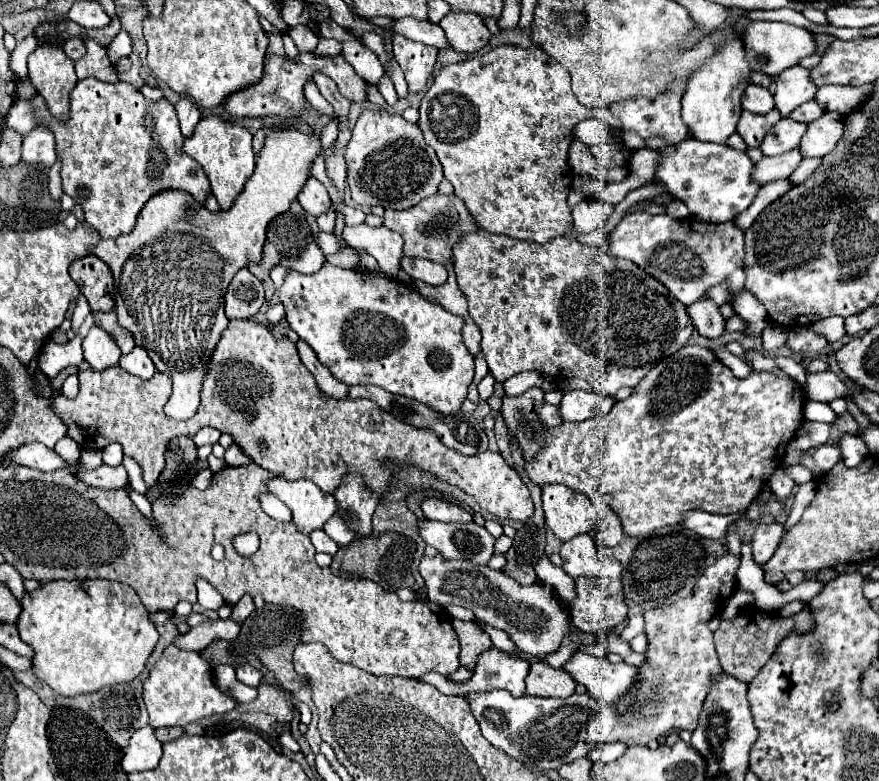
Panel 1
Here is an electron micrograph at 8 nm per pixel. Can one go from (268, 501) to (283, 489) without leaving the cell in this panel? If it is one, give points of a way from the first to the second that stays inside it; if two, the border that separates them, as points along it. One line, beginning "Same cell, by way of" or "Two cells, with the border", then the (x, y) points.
Two cells, with the border (268, 492), (274, 494), (281, 502), (284, 502), (286, 504), (286, 507), (290, 510), (290, 517), (292, 519), (292, 523)

